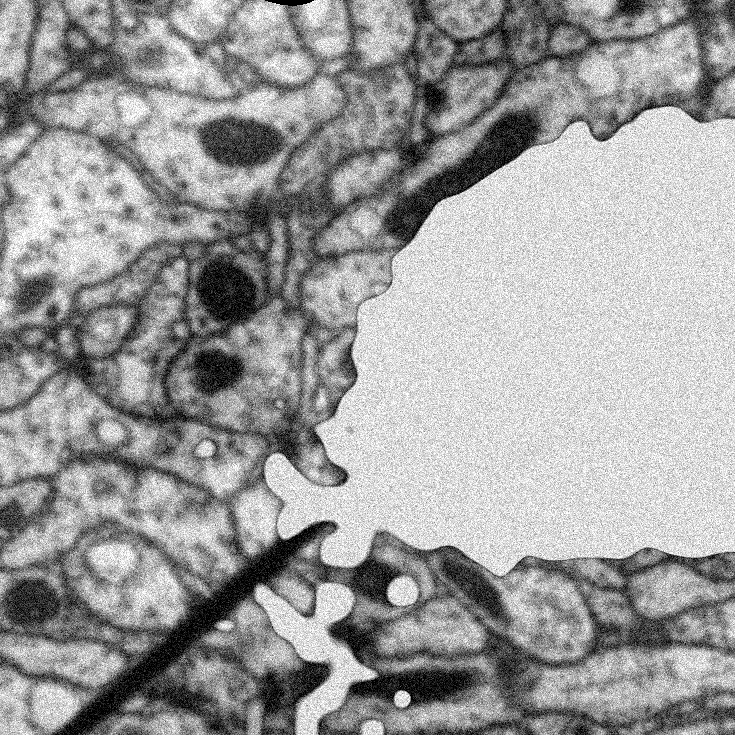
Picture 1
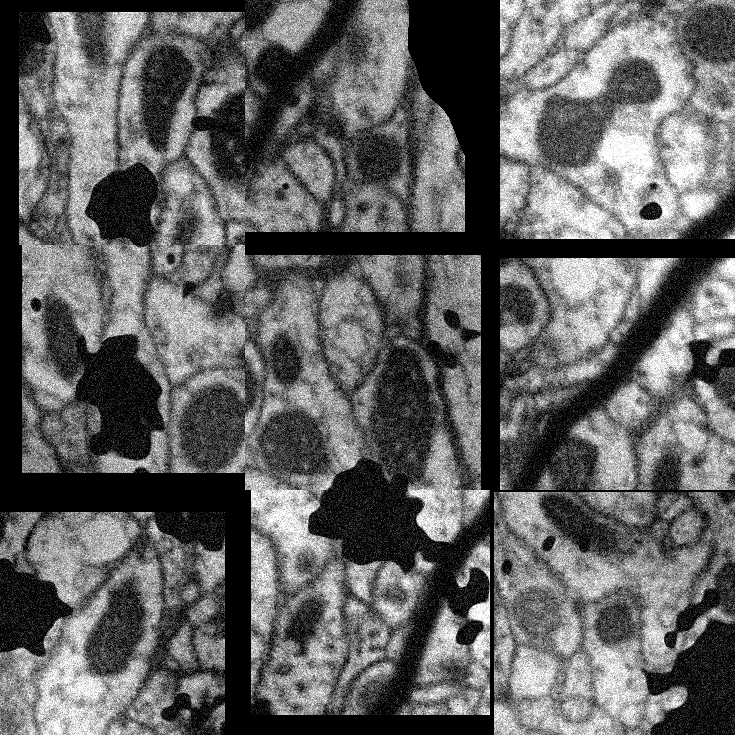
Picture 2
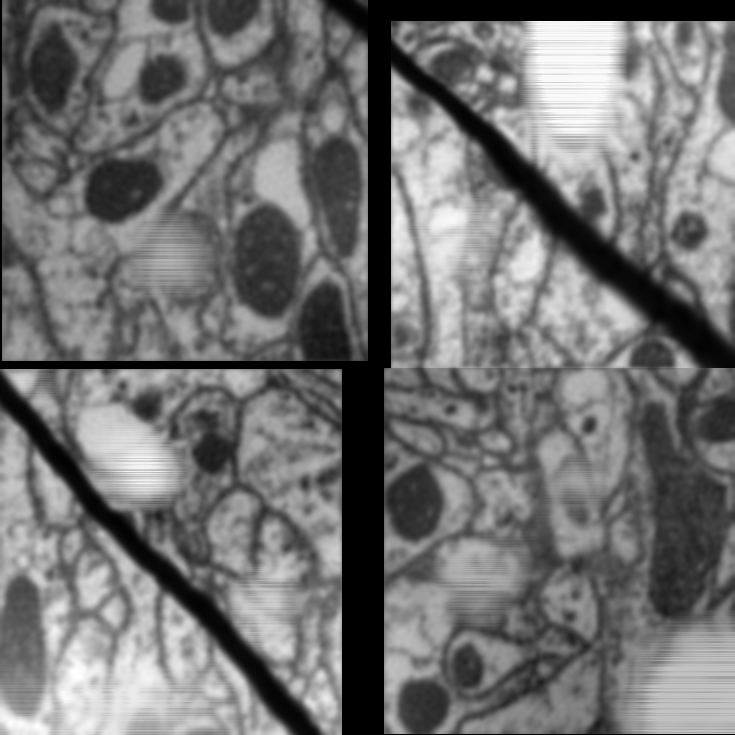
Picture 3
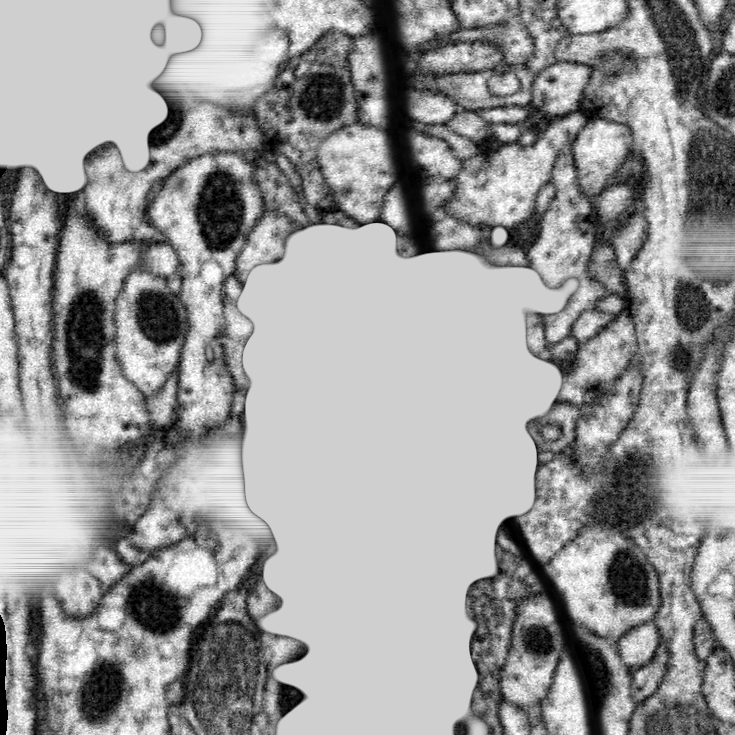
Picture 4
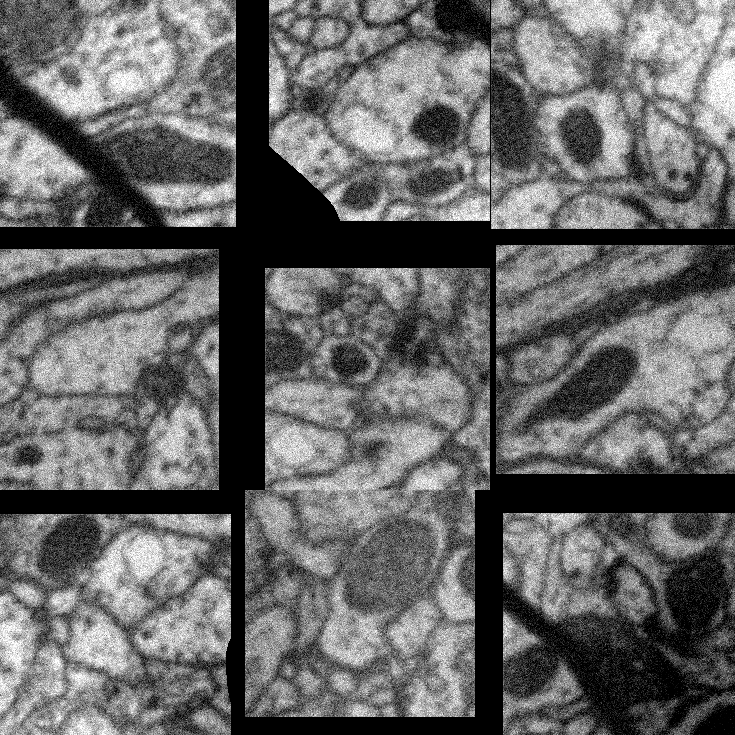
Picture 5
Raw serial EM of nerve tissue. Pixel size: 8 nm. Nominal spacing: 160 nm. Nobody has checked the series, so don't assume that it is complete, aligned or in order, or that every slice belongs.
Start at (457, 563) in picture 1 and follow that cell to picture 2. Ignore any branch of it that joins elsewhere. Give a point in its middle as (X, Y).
(597, 556)

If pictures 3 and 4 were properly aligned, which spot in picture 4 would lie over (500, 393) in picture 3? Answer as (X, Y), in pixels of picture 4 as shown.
(512, 64)

